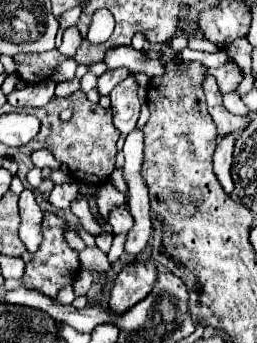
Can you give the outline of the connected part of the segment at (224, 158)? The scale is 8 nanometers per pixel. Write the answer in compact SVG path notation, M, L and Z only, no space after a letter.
M225 135L219 139L217 143L217 149L215 149L215 155L213 155L213 171L223 187L223 191L227 195L233 193L233 179L231 179L231 159L233 159L233 141L237 139L237 135Z

